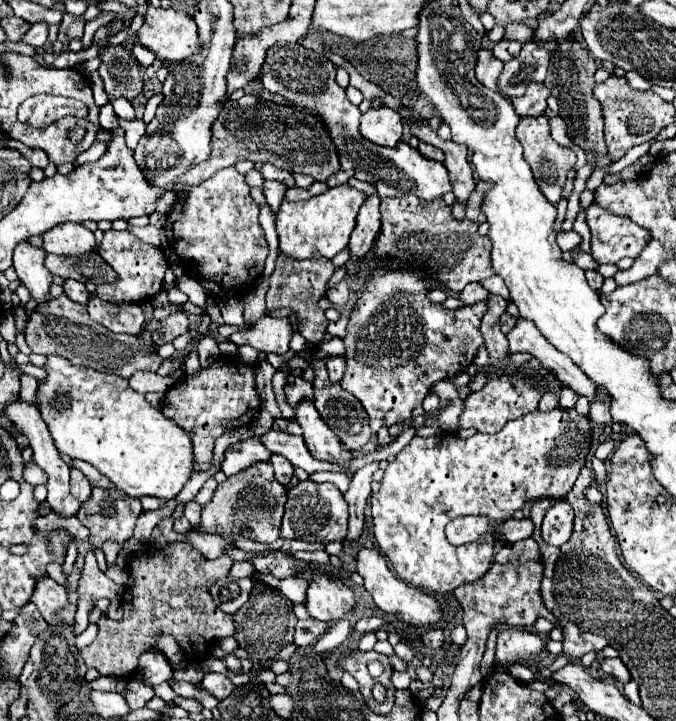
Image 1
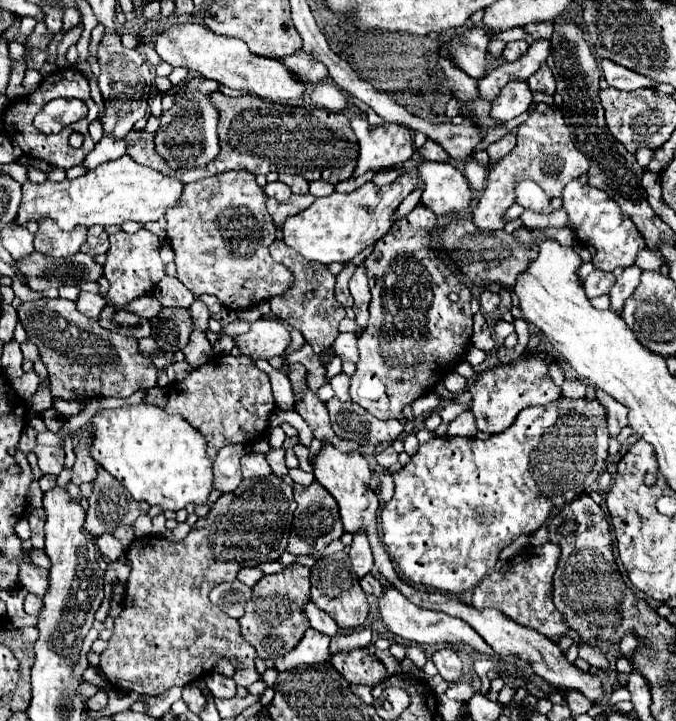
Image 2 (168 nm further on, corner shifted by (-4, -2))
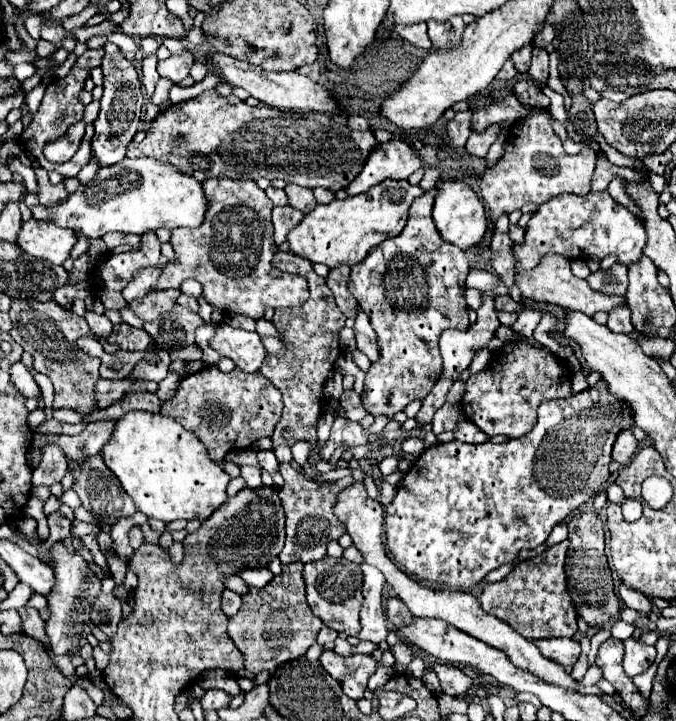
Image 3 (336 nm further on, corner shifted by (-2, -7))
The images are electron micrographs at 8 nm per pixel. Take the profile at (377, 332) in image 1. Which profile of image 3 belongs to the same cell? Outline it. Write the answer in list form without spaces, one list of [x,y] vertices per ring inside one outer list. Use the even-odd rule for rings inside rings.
[[[429,190],[427,194],[423,194],[413,202],[407,226],[399,236],[395,236],[393,240],[385,240],[385,244],[379,244],[377,248],[373,248],[373,252],[369,252],[369,256],[361,264],[351,268],[349,290],[357,298],[361,310],[369,316],[381,348],[381,358],[375,364],[371,364],[371,370],[365,376],[363,404],[373,416],[379,414],[393,416],[401,412],[409,402],[423,400],[441,376],[441,354],[437,348],[441,332],[447,328],[457,328],[457,330],[469,328],[467,304],[463,298],[469,260],[463,250],[443,242],[441,234],[433,224],[431,210],[433,210],[433,190]]]

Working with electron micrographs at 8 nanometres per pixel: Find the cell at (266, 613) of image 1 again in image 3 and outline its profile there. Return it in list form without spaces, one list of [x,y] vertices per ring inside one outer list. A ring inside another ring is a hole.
[[[293,562],[291,570],[285,568],[287,566],[283,566],[283,572],[275,576],[265,588],[249,588],[249,594],[243,596],[241,610],[229,618],[227,632],[245,656],[245,670],[253,674],[259,674],[261,670],[275,672],[279,664],[303,656],[317,640],[317,634],[323,626],[323,622],[313,616],[305,600],[303,564]]]

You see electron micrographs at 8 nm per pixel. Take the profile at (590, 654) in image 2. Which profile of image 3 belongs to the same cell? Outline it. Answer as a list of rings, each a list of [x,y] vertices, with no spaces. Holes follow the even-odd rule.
[[[537,640],[541,654],[561,666],[573,666],[581,654],[581,646],[575,640]]]

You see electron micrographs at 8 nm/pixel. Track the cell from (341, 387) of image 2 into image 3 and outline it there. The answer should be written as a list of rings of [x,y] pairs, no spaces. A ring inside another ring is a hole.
[[[345,390],[343,396],[341,396],[341,408],[345,410],[347,418],[353,420],[353,422],[359,422],[367,416],[365,412],[365,406],[361,404],[361,398],[353,392],[353,390]]]

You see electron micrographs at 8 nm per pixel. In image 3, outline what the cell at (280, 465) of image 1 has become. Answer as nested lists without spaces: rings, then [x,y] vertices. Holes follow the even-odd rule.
[[[261,450],[261,452],[257,454],[257,460],[259,460],[259,466],[271,474],[273,484],[275,484],[277,488],[281,488],[281,486],[283,486],[283,478],[281,478],[281,474],[279,474],[279,462],[277,462],[273,450]]]

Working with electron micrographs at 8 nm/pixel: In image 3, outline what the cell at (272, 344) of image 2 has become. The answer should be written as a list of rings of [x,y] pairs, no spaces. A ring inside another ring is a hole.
[[[225,322],[217,326],[215,336],[209,340],[209,346],[221,356],[231,358],[235,366],[245,372],[257,372],[267,356],[267,350],[257,332],[231,328]]]

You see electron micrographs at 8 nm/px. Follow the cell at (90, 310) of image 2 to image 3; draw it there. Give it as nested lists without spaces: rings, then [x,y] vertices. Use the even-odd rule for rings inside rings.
[[[87,312],[85,320],[87,320],[91,332],[95,336],[99,336],[99,338],[107,338],[109,332],[113,330],[113,324],[111,324],[111,320],[107,316],[101,316],[101,314],[95,314],[95,312]]]

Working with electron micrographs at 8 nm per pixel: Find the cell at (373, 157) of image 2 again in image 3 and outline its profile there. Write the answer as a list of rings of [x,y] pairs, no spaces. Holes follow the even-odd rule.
[[[393,138],[391,142],[379,144],[379,148],[373,150],[361,174],[357,176],[357,180],[353,180],[353,184],[345,188],[345,192],[347,196],[357,196],[357,194],[367,192],[375,184],[381,184],[383,180],[399,178],[399,176],[401,180],[405,180],[413,172],[423,170],[423,168],[425,164],[415,154],[415,150],[405,140]]]

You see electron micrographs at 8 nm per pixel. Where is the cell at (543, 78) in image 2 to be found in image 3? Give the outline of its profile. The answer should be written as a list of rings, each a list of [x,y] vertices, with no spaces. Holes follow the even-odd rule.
[[[539,46],[533,48],[533,60],[531,60],[529,76],[535,82],[539,82],[539,84],[547,82],[547,76],[549,76],[549,54],[543,48],[539,48]]]

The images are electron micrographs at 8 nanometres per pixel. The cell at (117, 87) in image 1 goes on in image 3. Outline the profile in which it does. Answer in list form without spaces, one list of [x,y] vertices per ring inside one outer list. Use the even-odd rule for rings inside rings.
[[[119,52],[119,54],[105,54],[103,56],[103,98],[101,98],[101,112],[99,118],[93,122],[95,136],[93,136],[93,154],[101,168],[113,166],[125,158],[127,146],[139,130],[141,124],[141,108],[143,108],[143,86],[137,74],[137,68]]]

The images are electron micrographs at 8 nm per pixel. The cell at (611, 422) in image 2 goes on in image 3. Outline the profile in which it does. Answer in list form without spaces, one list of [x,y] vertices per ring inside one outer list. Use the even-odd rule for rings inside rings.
[[[623,430],[623,432],[619,434],[615,446],[613,446],[613,460],[615,460],[617,464],[621,464],[621,466],[629,464],[631,458],[635,456],[635,452],[637,452],[637,446],[639,446],[639,442],[637,442],[635,436],[631,434],[631,430]]]

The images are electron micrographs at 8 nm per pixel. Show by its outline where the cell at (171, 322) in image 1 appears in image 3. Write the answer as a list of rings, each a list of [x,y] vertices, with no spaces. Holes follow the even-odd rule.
[[[177,304],[171,312],[159,316],[153,322],[147,322],[145,330],[161,350],[175,352],[189,344],[195,344],[195,330],[203,324],[205,320],[197,312]]]

